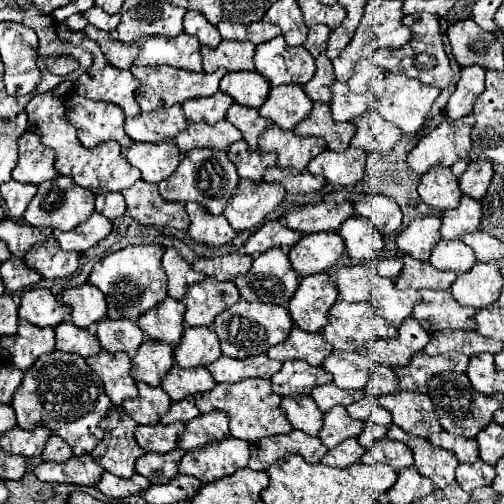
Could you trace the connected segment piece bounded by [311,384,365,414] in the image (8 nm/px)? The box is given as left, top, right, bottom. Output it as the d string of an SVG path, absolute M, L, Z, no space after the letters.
M327 384L327 386L319 386L311 392L313 400L317 402L319 410L325 414L329 412L333 406L349 406L353 402L363 400L363 390L341 390L335 384Z

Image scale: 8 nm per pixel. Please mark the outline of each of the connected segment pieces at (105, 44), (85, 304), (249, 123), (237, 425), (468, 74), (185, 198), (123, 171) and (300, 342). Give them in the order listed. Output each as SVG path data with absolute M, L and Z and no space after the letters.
M89 24L85 26L83 32L87 34L87 38L93 38L99 44L99 48L107 56L109 64L113 64L119 70L129 70L133 66L133 62L137 58L137 52L139 52L135 44L115 42L115 40L111 40L111 36L107 32L97 30L95 26L89 26Z
M91 284L79 288L67 288L63 292L63 302L71 308L73 324L91 330L99 320L105 318L105 296Z
M233 104L227 110L227 120L243 132L243 138L247 140L251 152L257 150L259 136L265 132L267 126L271 126L271 122L263 120L255 108L247 108L247 106L241 106L241 104Z
M245 378L235 384L217 384L209 392L195 394L195 402L197 402L197 408L201 410L201 414L213 412L213 410L227 412L231 418L229 430L231 430L233 438L255 442L265 436L287 434L293 430L281 412L281 398L271 390L271 382L265 378Z
M479 66L461 68L461 78L457 82L457 88L447 102L447 116L449 118L455 120L455 118L469 116L473 112L473 104L475 104L477 96L485 90L483 76L485 76L485 70Z
M191 150L183 156L177 172L167 180L159 182L159 194L167 202L197 202L213 216L223 214L231 192L235 192L239 176L235 166L229 162L225 150Z
M51 92L35 94L29 100L25 112L29 116L29 130L37 132L41 136L41 142L47 148L55 150L55 154L57 154L55 170L63 176L71 176L75 184L91 190L95 196L107 194L107 192L121 192L125 188L131 188L141 178L141 172L127 164L127 160L121 154L121 146L117 142L105 142L93 150L83 148L83 144L77 138L75 128L65 120L65 100L63 98L53 98Z
M293 326L289 338L267 350L267 356L279 362L285 360L305 360L311 366L321 366L323 360L333 352L333 348L323 340L321 332L305 332L299 326Z

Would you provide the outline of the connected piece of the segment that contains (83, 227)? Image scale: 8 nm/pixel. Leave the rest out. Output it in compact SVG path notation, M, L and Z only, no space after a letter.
M93 212L83 224L79 224L73 232L61 232L61 230L53 230L53 236L57 238L59 246L63 250L75 250L75 252L85 252L91 246L95 246L97 242L101 242L103 238L109 236L111 232L111 220L107 220L105 216Z

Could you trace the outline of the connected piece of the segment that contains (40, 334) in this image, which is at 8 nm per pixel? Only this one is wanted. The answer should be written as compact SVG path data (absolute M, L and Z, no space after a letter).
M19 320L15 336L1 336L1 348L5 362L25 372L39 356L55 350L55 330Z

